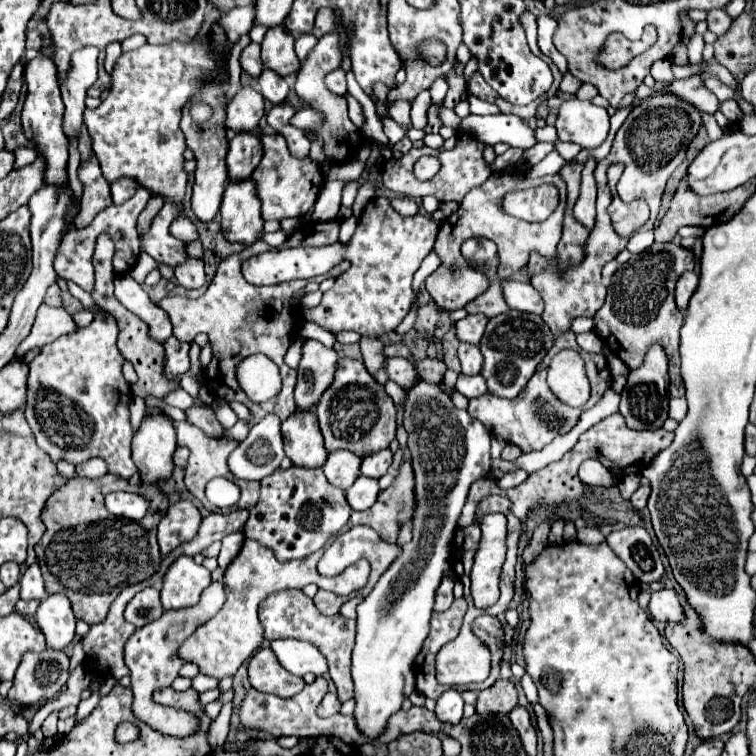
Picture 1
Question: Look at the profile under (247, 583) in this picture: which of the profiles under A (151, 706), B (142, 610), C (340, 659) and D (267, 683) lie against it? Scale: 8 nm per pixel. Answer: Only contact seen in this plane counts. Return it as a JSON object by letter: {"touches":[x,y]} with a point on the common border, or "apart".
{"A":{"touches":[202,623]},"B":"apart","C":{"touches":[263,599]},"D":{"touches":[253,653]}}

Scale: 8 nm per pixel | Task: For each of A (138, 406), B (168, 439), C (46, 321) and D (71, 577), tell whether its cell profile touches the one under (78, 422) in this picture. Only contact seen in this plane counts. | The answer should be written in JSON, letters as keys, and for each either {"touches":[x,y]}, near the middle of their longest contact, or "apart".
{"A":{"touches":[129,414]},"B":{"touches":[131,452]},"C":{"touches":[59,337]},"D":{"touches":[117,476]}}

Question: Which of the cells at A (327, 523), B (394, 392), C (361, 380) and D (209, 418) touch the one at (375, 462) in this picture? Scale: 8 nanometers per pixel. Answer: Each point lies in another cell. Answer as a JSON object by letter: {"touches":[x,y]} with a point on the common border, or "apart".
{"A":"apart","B":"apart","C":{"touches":[375,451]},"D":"apart"}

